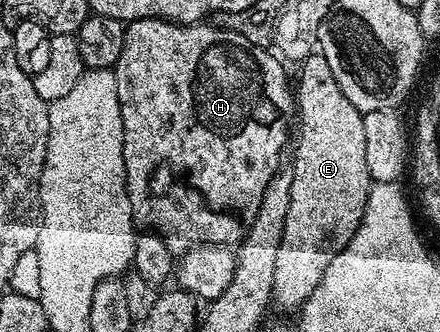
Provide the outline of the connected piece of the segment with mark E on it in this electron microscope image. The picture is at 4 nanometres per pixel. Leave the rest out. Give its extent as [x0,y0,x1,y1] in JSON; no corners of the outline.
[273,51,369,310]

